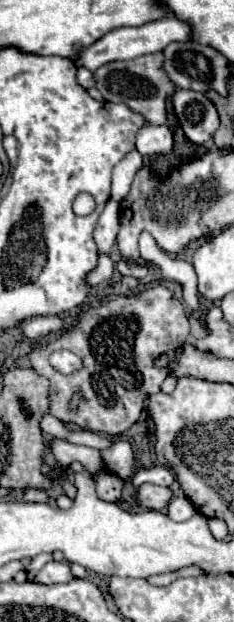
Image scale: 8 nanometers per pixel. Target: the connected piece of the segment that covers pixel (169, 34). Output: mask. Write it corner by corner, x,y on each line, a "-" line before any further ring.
165,16
163,20
155,20
137,28
111,30
101,40
91,44
85,52
81,52
79,66
85,66
87,70
97,70
99,66
109,62
133,60
143,54
155,54
155,52
161,52
169,42
187,42
187,40
191,40
191,26
187,26
187,22
179,22
175,16

